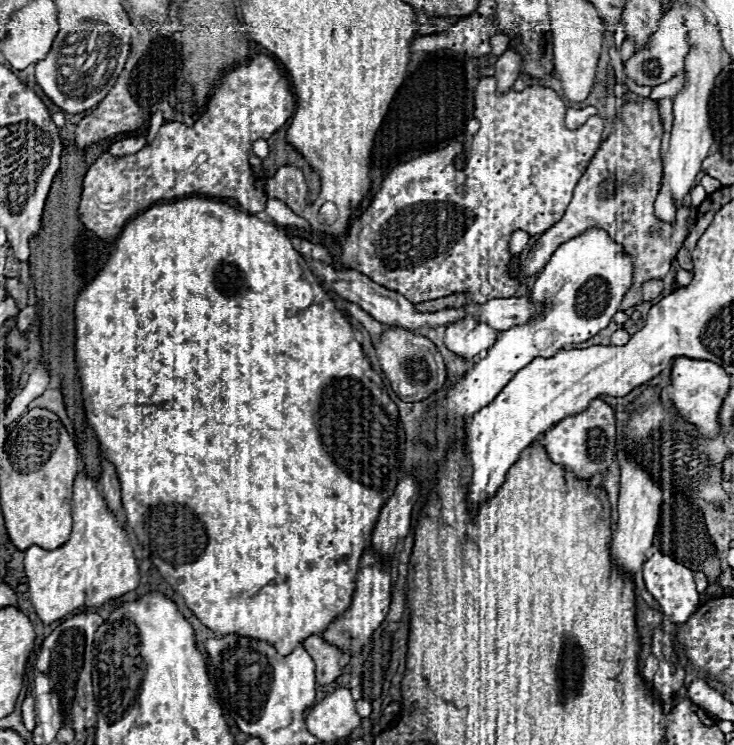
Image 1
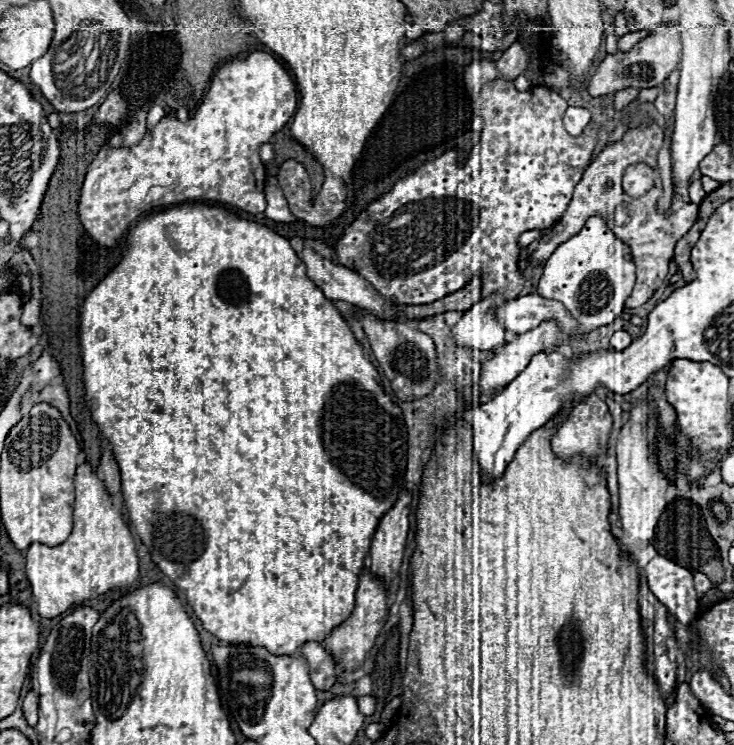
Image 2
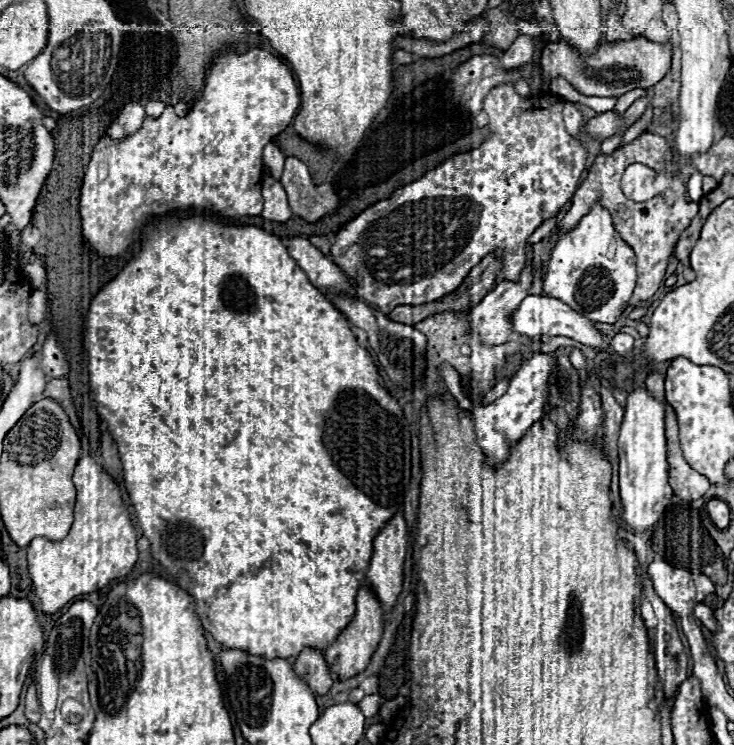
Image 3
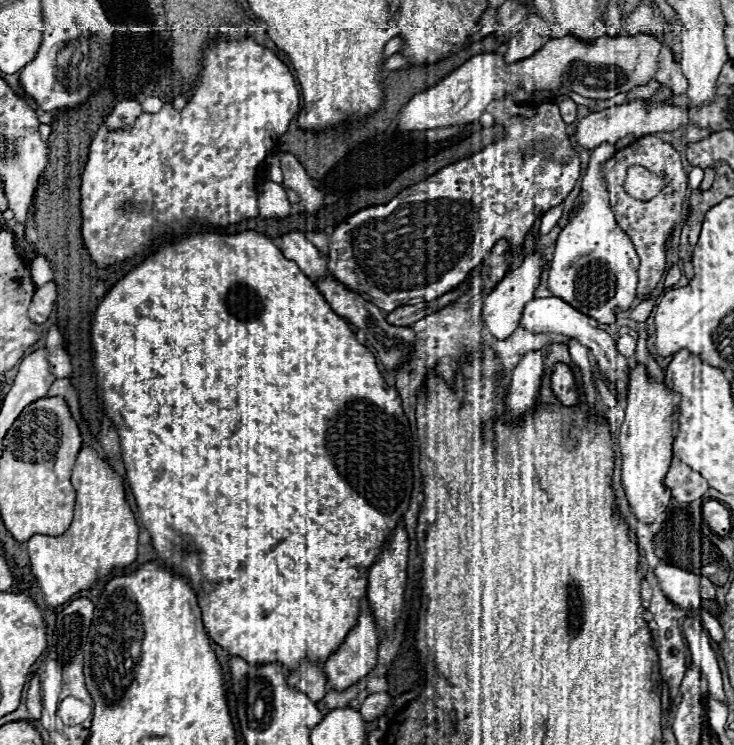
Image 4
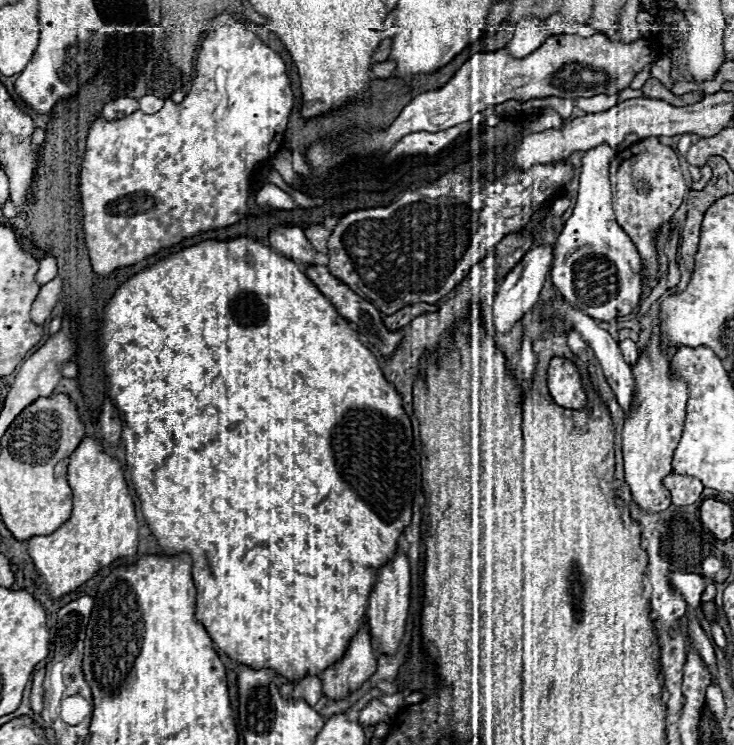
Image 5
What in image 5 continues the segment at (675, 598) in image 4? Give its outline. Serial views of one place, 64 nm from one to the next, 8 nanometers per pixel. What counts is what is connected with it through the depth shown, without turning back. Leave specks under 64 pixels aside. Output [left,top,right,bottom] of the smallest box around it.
[670,572,706,608]

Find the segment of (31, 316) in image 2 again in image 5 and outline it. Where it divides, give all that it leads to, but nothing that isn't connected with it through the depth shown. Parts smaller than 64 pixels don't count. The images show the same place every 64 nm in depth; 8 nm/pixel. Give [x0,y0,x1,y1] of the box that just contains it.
[32,278,62,324]

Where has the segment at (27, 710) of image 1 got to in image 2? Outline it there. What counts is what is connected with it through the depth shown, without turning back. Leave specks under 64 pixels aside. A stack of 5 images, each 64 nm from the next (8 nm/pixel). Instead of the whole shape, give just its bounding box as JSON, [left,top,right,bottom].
[22,690,38,726]

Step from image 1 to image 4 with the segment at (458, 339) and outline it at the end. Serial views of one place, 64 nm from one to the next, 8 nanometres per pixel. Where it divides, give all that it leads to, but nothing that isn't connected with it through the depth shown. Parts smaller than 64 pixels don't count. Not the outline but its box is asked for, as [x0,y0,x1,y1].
[482,254,546,340]

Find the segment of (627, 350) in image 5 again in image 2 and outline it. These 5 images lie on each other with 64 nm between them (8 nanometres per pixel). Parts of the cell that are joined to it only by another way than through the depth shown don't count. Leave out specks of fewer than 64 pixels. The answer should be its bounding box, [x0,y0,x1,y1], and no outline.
[610,330,632,352]

